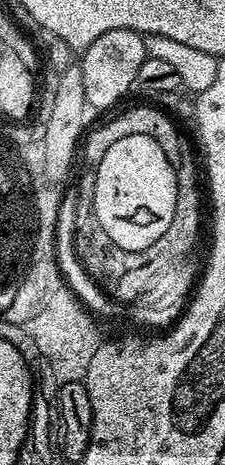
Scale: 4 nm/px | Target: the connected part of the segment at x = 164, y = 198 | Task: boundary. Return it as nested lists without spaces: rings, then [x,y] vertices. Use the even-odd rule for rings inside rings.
[[[128,134],[128,138],[120,138],[120,142],[112,142],[112,147],[106,151],[98,167],[93,169],[94,191],[92,207],[94,217],[104,226],[104,234],[112,238],[116,246],[124,250],[144,250],[160,238],[168,230],[168,222],[176,210],[176,194],[180,176],[177,176],[175,165],[168,162],[168,154],[160,150],[160,142],[156,138],[148,138],[148,134]]]

